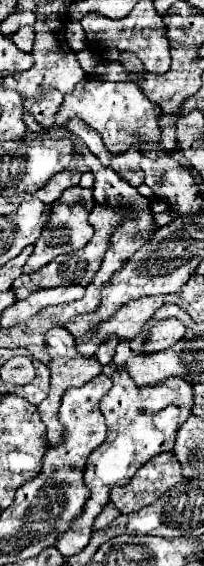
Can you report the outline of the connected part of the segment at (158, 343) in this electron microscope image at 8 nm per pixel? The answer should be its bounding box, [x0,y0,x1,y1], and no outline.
[141,319,185,355]

